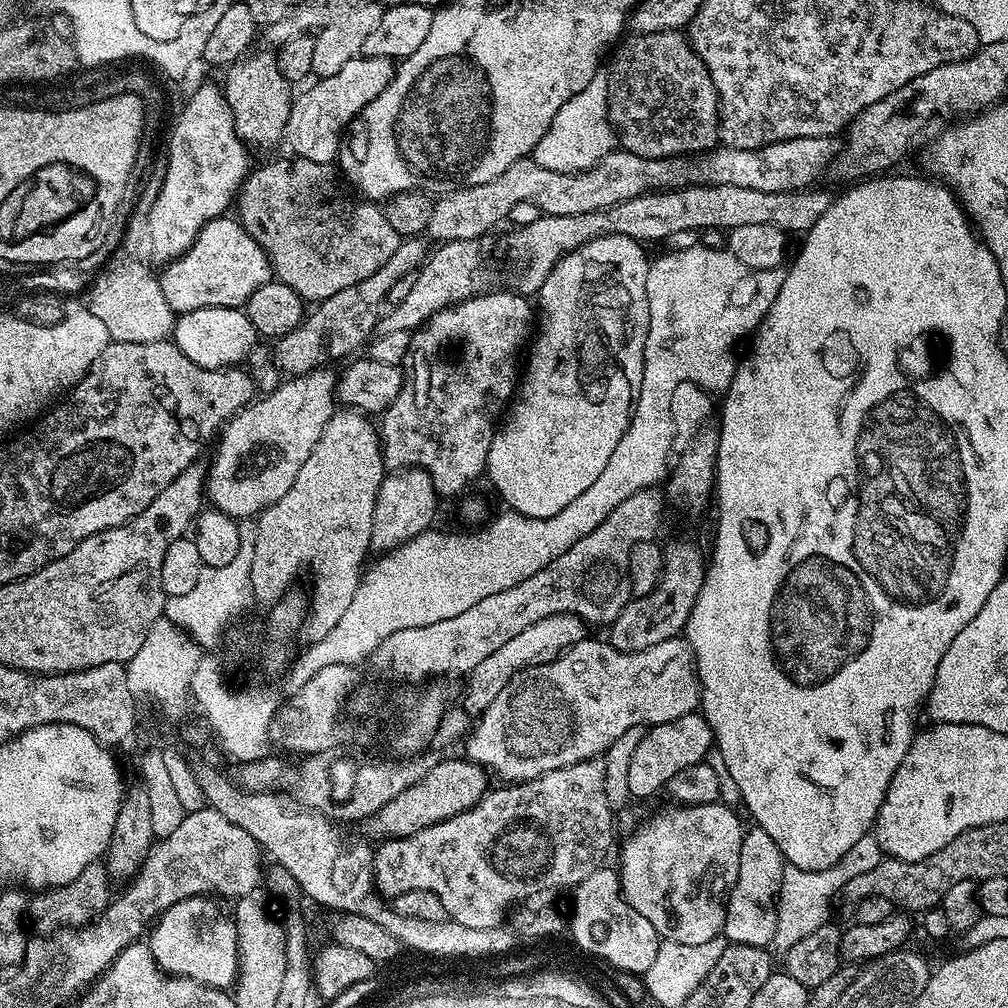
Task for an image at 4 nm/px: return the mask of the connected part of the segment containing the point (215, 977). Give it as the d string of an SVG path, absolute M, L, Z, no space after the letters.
M191 896L159 913L150 947L156 965L169 976L185 976L207 988L228 990L235 985L240 967L233 917L208 896Z

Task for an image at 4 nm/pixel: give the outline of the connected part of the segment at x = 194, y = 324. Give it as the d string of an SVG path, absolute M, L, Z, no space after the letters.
M203 308L181 312L174 320L174 342L190 358L203 368L231 368L243 365L248 351L258 341L258 333L250 318L240 308Z

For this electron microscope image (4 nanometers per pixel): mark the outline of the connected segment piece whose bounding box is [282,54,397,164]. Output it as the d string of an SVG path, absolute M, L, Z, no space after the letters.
M363 54L346 62L338 74L330 74L325 80L317 79L313 88L297 95L292 102L292 109L286 118L286 126L282 137L283 143L288 143L292 156L301 156L315 164L332 164L337 159L342 147L340 131L351 125L353 118L366 105L374 102L382 90L391 82L397 65L386 58L374 58Z

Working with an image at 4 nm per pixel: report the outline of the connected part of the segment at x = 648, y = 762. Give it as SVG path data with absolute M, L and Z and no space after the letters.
M699 711L686 714L682 718L674 718L674 722L651 725L645 731L642 742L638 742L630 761L630 794L633 798L639 798L652 796L659 788L660 791L667 789L674 774L686 770L686 766L705 763L709 759L708 751L711 753L713 748L712 731L706 718Z

